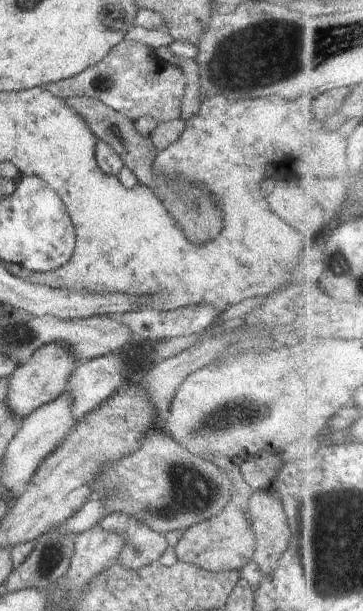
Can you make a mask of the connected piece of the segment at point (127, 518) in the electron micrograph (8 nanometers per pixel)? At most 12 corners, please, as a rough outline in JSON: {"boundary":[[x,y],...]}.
{"boundary":[[110,513],[97,525],[124,533],[118,564],[138,570],[158,561],[166,537],[126,513]]}

